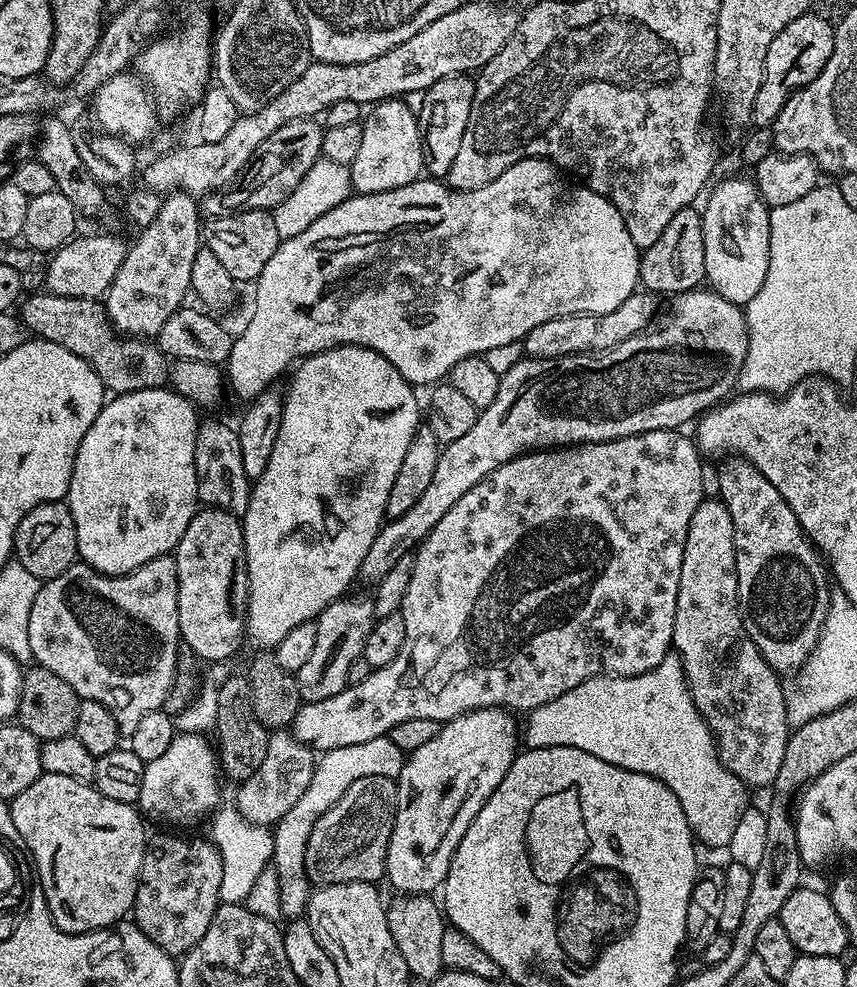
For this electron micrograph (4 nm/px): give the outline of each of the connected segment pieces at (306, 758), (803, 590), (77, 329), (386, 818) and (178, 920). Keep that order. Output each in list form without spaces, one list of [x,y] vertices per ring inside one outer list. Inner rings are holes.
[[[276,730],[269,735],[266,746],[266,759],[258,766],[255,774],[250,774],[239,785],[234,806],[251,824],[274,826],[282,818],[282,814],[290,811],[290,806],[302,798],[306,786],[310,786],[310,778],[316,769],[317,757],[312,749],[306,747],[292,737],[291,731]]]
[[[728,458],[723,463],[719,465],[719,499],[724,501],[726,510],[730,510],[730,519],[734,521],[738,602],[744,629],[746,634],[750,634],[754,646],[758,646],[762,658],[766,658],[766,662],[776,673],[795,674],[814,650],[822,626],[826,622],[830,576],[826,571],[825,561],[821,553],[817,552],[815,544],[802,530],[786,498],[782,498],[782,494],[778,494],[778,490],[770,486],[770,482],[766,482],[764,475],[749,460]]]
[[[47,290],[28,294],[19,301],[18,319],[33,337],[49,340],[70,354],[78,354],[98,374],[105,389],[113,395],[163,387],[168,381],[169,359],[159,347],[144,338],[123,338],[108,320],[100,300],[66,298]]]
[[[385,776],[358,778],[322,818],[318,818],[318,826],[310,830],[310,842],[306,842],[306,874],[313,885],[337,884],[338,882],[366,882],[376,884],[385,879],[386,850],[390,842],[390,834],[394,830],[396,817],[396,799],[398,790],[396,780]]]
[[[187,835],[160,836],[156,841],[147,845],[142,858],[140,885],[132,903],[131,919],[166,954],[174,958],[182,958],[191,948],[202,942],[202,934],[206,934],[206,926],[214,918],[217,908],[222,901],[220,898],[220,853],[216,851],[211,839],[187,840]]]

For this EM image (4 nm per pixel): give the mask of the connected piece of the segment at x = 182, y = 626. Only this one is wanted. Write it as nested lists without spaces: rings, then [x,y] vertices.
[[[201,507],[190,518],[190,526],[186,526],[186,534],[178,542],[174,553],[176,569],[178,570],[178,630],[183,647],[189,648],[201,661],[228,660],[240,648],[240,639],[246,636],[246,621],[248,618],[248,567],[246,566],[246,546],[244,545],[244,526],[241,517],[230,514],[221,508]]]

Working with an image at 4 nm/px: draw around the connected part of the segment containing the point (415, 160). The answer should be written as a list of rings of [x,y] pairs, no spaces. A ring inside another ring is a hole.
[[[403,99],[381,100],[367,109],[362,120],[362,142],[350,166],[353,193],[365,196],[413,184],[424,172],[422,124]]]

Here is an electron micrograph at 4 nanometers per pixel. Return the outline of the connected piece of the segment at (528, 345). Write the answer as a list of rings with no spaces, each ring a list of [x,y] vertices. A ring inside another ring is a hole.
[[[637,290],[622,302],[622,306],[610,310],[610,314],[594,315],[593,312],[582,314],[570,314],[550,318],[550,322],[542,322],[542,326],[534,326],[530,334],[523,338],[525,357],[534,360],[549,360],[550,358],[562,358],[563,356],[582,356],[594,352],[605,352],[618,342],[626,342],[626,338],[643,332],[657,319],[657,297],[647,290]]]

